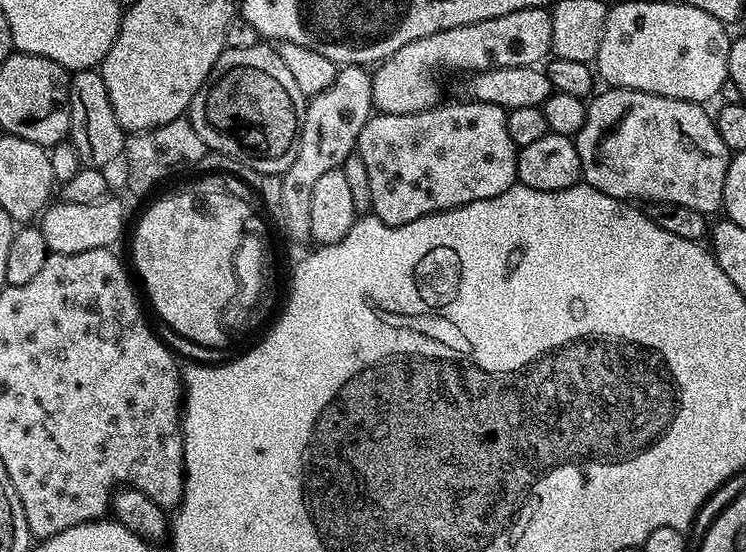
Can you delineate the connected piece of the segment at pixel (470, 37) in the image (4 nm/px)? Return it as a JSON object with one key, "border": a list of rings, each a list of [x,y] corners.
{"border":[[[547,8],[514,10],[503,18],[490,18],[466,26],[454,26],[426,38],[418,38],[387,60],[375,65],[372,72],[372,103],[377,113],[414,114],[441,103],[436,72],[453,68],[471,74],[489,68],[536,66],[549,59],[552,51],[552,14]]]}

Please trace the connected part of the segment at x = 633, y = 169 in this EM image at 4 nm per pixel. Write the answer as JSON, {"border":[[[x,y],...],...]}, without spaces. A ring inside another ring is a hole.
{"border":[[[614,88],[597,91],[587,101],[586,122],[574,137],[583,183],[610,198],[629,202],[678,202],[705,214],[719,213],[724,203],[726,170],[730,153],[718,134],[713,113],[703,104],[646,94],[642,90]]]}

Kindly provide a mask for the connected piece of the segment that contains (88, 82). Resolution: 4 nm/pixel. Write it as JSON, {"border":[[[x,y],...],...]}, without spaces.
{"border":[[[84,68],[80,72],[71,73],[70,82],[70,122],[72,131],[70,143],[78,150],[78,158],[85,168],[107,169],[107,164],[112,164],[121,159],[124,151],[126,133],[123,126],[114,118],[114,106],[110,106],[110,94],[106,90],[106,82],[96,68]]]}

